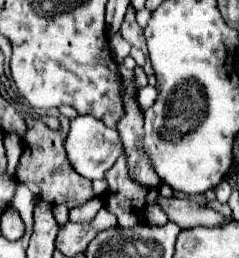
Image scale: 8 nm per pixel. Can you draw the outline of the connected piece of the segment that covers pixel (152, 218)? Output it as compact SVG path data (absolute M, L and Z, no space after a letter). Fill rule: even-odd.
M157 203L147 206L145 209L145 218L149 224L157 226L164 226L169 221L167 215L163 213L163 209Z

